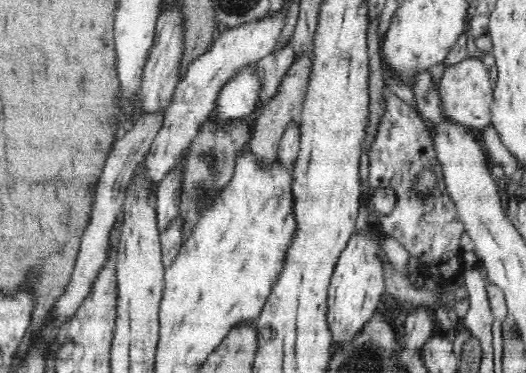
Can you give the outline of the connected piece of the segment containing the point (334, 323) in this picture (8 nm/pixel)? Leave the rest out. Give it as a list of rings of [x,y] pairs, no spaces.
[[[368,223],[361,232],[353,232],[348,245],[340,254],[328,288],[327,324],[332,336],[332,345],[348,345],[360,333],[364,324],[377,312],[381,296],[385,292],[385,269],[379,258],[377,223]]]

